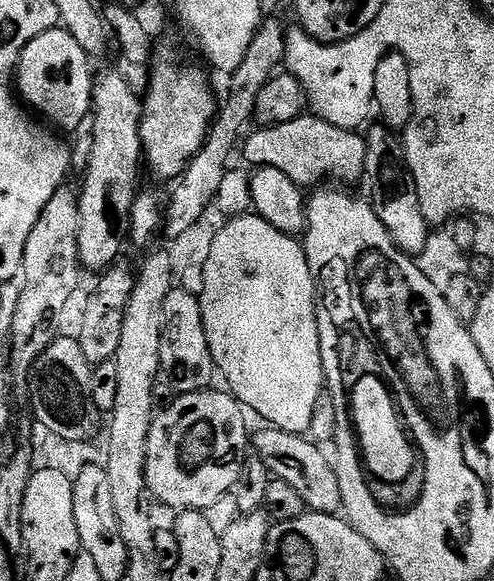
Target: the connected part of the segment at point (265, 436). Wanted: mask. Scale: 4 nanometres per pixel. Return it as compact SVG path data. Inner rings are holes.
M262 428L252 438L252 450L261 462L266 465L271 475L291 488L296 488L300 500L304 500L307 511L315 514L337 515L342 510L340 480L335 463L326 459L321 445L315 444L309 437L301 434L289 434L283 430Z

